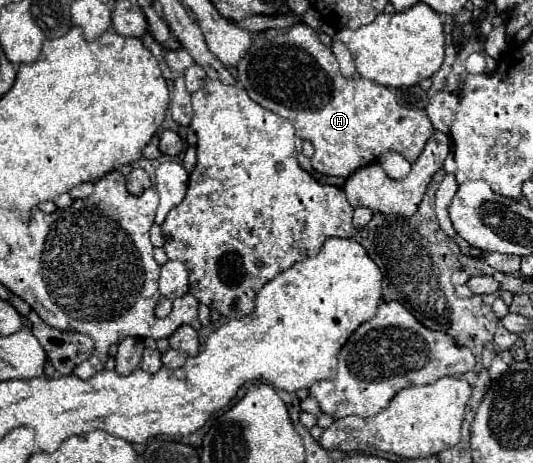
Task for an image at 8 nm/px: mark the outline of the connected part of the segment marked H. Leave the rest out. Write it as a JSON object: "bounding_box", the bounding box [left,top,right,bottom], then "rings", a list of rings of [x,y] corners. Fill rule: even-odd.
{"bounding_box":[235,21,435,179],"rings":[[[301,21],[283,29],[265,29],[253,33],[253,45],[239,61],[235,71],[239,85],[255,103],[265,107],[267,111],[273,111],[279,117],[289,119],[295,125],[297,137],[313,143],[315,155],[311,157],[311,165],[315,171],[325,175],[339,175],[345,179],[361,167],[379,163],[381,155],[389,151],[395,151],[403,155],[409,163],[413,163],[423,151],[427,139],[435,133],[427,113],[423,109],[409,109],[399,105],[395,93],[389,87],[377,85],[359,75],[343,77],[329,45],[321,41],[317,31]]]}

